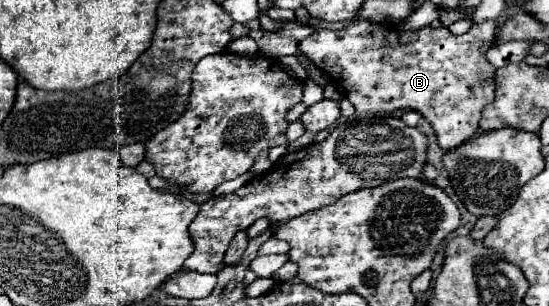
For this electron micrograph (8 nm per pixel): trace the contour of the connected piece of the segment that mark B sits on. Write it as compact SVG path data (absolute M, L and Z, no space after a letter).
M488 20L482 24L474 24L470 32L456 36L448 32L448 28L420 28L420 30L394 30L382 24L370 22L354 22L344 30L334 32L314 32L298 46L300 50L318 66L322 68L340 88L344 90L346 98L354 104L356 112L394 112L396 108L410 108L418 110L436 130L438 144L444 150L454 150L474 138L478 130L480 112L486 104L494 100L494 66L486 60L488 48L494 44L496 22Z

